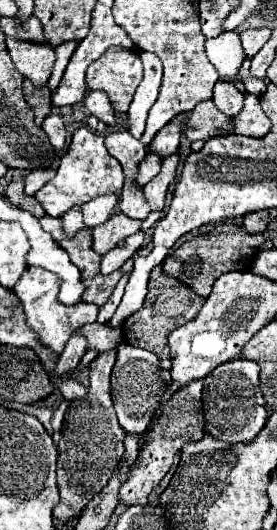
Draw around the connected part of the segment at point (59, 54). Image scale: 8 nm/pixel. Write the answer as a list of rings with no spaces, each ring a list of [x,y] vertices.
[[[72,40],[72,42],[64,42],[64,44],[60,44],[60,46],[54,48],[54,50],[56,50],[56,64],[54,64],[52,76],[50,76],[50,80],[48,80],[48,86],[50,86],[52,92],[58,88],[60,80],[62,80],[62,74],[64,74],[66,66],[68,66],[68,60],[70,60],[70,56],[74,54],[74,50],[78,48],[78,44],[80,44],[80,42]]]

